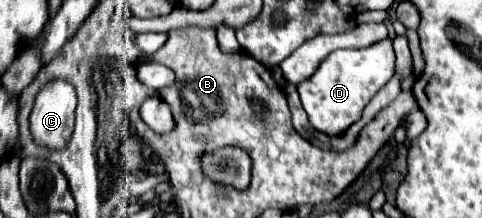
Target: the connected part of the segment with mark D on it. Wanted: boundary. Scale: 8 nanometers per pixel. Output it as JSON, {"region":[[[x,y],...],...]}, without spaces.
{"region":[[[385,38],[369,48],[361,50],[335,50],[331,52],[317,72],[297,86],[305,112],[313,128],[325,134],[341,134],[349,124],[361,118],[365,104],[385,86],[395,72],[395,50],[393,40]]]}

